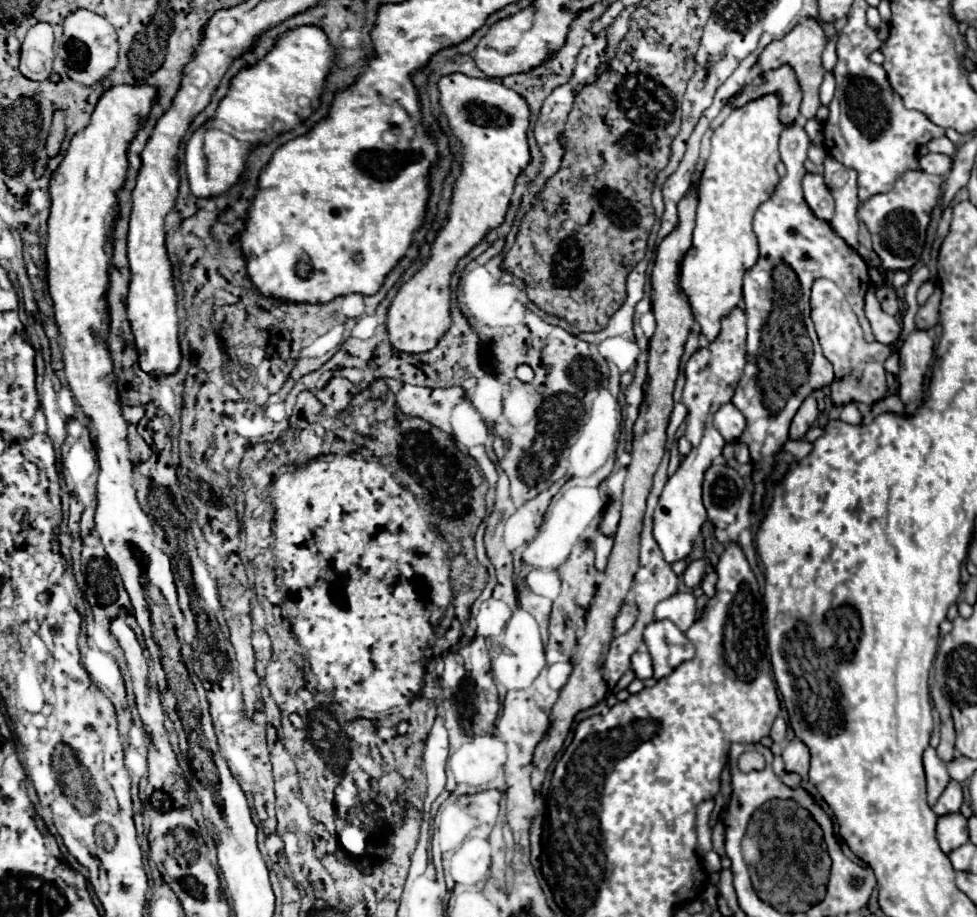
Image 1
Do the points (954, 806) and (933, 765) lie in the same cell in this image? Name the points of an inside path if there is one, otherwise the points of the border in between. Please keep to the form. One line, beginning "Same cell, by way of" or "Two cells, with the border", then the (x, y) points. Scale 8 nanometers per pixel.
Two cells, with the border (932, 807), (934, 807), (934, 804), (936, 804), (938, 798), (942, 795), (942, 792), (944, 792), (946, 786), (948, 785), (948, 782), (951, 779)

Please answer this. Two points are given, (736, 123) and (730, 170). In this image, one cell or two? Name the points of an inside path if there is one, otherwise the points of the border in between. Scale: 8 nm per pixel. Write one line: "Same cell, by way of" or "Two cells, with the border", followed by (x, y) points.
Same cell, by way of (735, 146)

